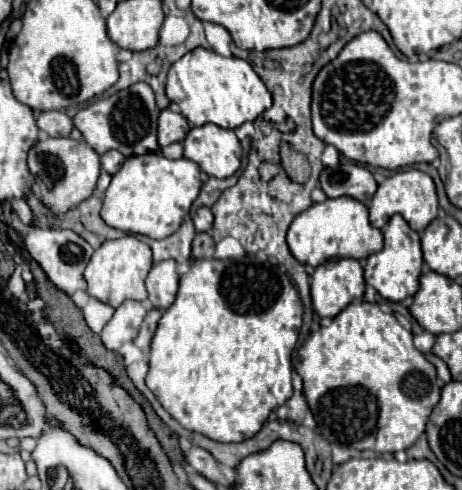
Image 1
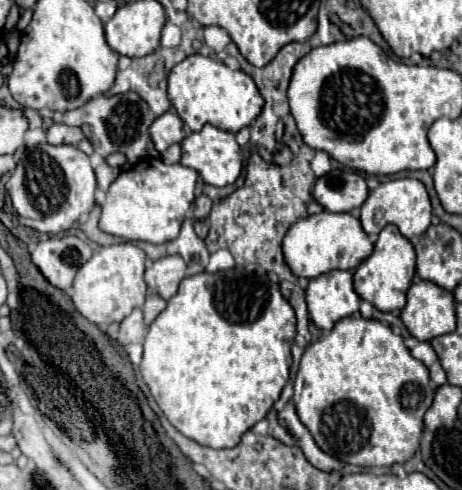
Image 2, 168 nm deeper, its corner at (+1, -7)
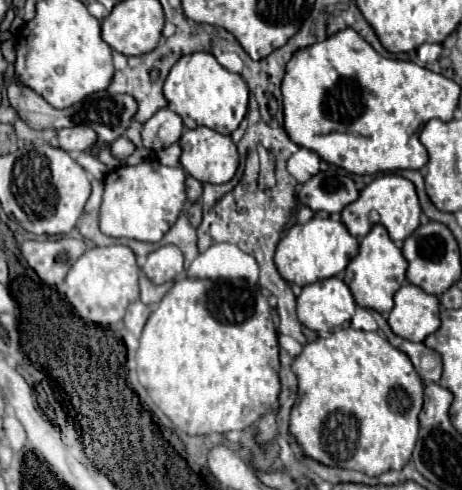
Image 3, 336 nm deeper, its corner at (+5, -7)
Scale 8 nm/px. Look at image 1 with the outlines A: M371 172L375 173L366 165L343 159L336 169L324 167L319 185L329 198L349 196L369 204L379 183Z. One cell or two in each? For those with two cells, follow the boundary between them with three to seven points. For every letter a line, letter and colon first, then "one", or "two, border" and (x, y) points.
A: one

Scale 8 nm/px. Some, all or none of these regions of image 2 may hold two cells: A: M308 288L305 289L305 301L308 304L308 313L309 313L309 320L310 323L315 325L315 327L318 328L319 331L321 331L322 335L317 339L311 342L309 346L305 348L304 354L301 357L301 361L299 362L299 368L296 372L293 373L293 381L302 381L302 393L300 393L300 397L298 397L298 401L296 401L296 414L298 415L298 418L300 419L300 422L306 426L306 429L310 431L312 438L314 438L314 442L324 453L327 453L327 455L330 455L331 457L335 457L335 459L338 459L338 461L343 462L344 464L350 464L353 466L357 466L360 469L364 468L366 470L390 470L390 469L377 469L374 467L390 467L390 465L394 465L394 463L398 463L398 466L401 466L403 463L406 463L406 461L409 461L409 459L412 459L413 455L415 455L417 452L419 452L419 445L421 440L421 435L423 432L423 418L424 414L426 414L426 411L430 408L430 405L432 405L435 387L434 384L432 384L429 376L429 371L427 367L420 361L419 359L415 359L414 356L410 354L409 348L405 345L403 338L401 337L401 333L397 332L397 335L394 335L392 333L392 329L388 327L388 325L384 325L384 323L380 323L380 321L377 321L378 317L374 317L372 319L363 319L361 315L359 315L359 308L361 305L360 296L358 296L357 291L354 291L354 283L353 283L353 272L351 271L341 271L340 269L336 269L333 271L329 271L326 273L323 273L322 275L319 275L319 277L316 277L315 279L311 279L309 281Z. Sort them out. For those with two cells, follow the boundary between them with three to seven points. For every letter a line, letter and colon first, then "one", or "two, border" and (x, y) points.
A: two, border (357, 313), (339, 319), (328, 331), (322, 333)

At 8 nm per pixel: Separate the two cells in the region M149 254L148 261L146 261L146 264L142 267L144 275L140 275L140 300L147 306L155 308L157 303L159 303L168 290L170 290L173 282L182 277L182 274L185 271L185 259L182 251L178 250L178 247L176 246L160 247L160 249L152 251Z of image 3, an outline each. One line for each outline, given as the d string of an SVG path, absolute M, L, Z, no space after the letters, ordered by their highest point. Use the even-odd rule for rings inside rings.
M160 247L160 249L149 254L148 261L142 267L142 271L151 283L162 285L167 282L175 282L175 280L182 277L185 271L185 259L178 247Z
M140 275L139 291L141 294L140 300L147 306L155 308L157 303L166 295L173 282L163 283L162 285L154 285L146 275Z

